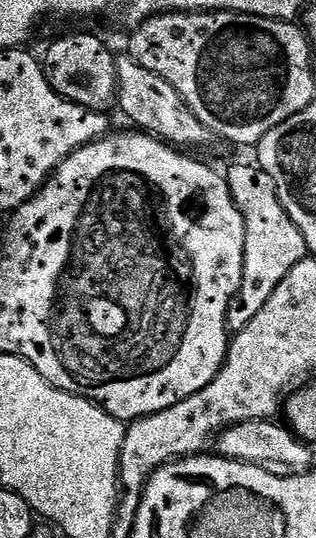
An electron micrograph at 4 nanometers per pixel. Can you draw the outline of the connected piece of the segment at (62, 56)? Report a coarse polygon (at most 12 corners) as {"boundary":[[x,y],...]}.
{"boundary":[[92,33],[58,38],[42,53],[58,96],[111,114],[116,58]]}

